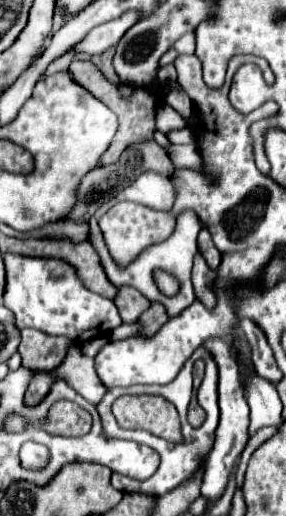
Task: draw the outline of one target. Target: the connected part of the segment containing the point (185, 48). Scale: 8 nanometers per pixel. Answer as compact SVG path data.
M187 33L187 35L179 37L173 47L177 49L177 53L195 53L195 35Z

